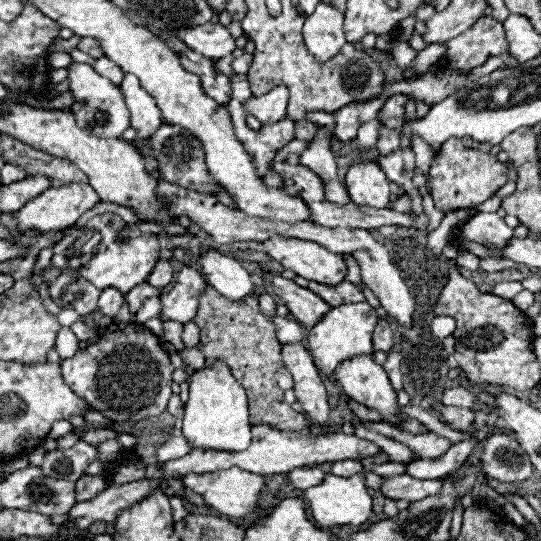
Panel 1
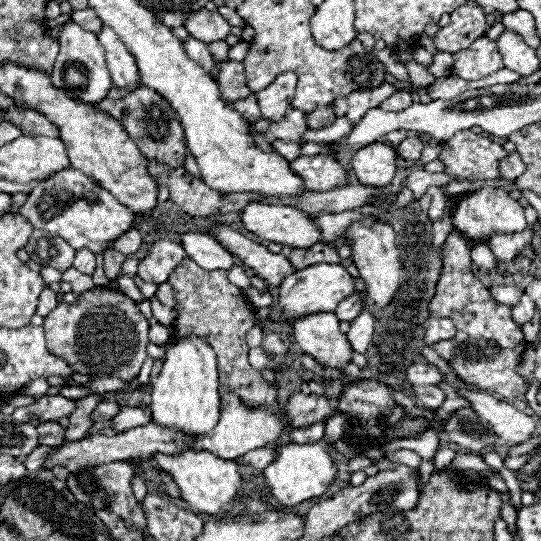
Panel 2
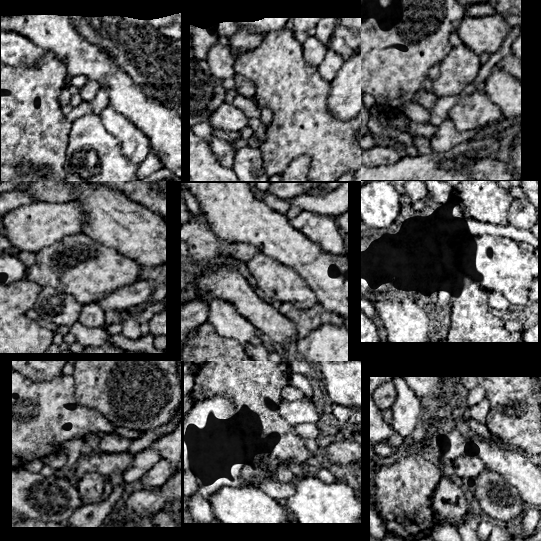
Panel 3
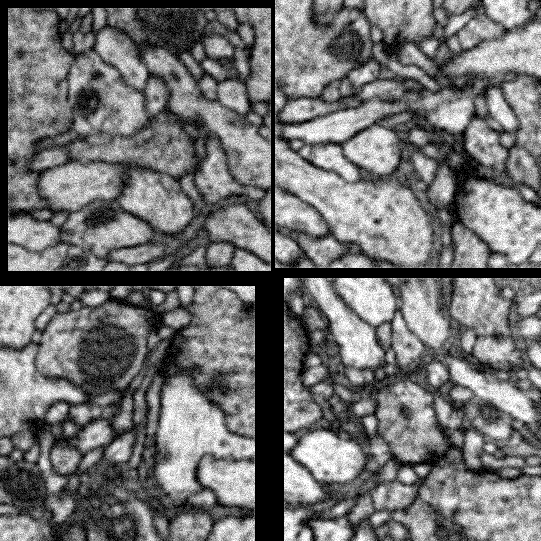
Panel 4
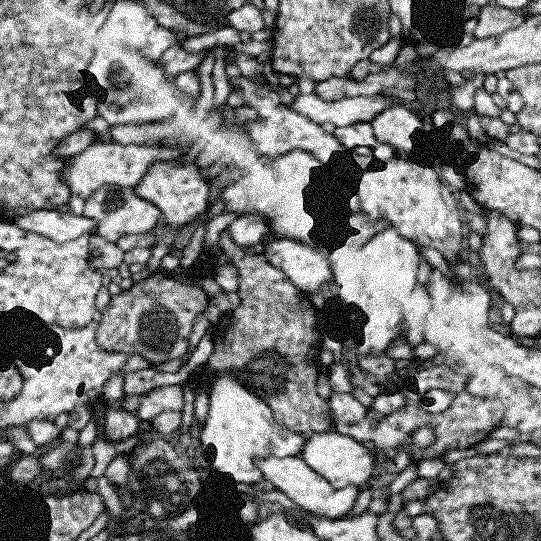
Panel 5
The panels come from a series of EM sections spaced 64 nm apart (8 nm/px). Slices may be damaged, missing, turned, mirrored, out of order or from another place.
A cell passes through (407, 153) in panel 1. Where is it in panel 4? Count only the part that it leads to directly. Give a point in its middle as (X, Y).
(420, 137)

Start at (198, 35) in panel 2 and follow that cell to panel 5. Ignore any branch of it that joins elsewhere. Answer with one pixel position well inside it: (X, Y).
(247, 19)

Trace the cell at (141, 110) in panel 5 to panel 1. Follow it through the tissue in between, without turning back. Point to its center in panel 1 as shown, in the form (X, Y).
(100, 106)

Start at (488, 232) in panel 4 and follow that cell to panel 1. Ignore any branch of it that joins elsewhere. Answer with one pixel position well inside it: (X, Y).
(488, 230)

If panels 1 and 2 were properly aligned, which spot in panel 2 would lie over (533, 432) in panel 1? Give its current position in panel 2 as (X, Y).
(524, 432)

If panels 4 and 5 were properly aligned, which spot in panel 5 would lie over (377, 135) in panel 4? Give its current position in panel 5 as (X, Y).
(401, 118)

